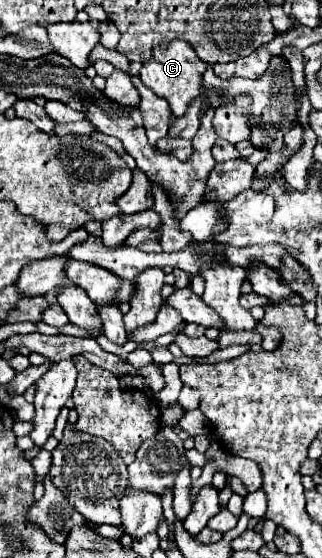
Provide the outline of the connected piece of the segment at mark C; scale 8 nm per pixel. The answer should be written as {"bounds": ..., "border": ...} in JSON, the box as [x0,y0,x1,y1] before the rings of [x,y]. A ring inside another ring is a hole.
{"bounds":[139,40,207,116],"border":[[[173,40],[169,44],[155,46],[153,56],[143,62],[139,76],[147,88],[151,88],[157,96],[169,102],[173,116],[181,116],[185,114],[185,106],[189,106],[189,102],[193,102],[193,98],[197,98],[197,94],[201,92],[201,80],[205,70],[207,70],[207,64],[201,62],[201,58],[195,54],[189,42]]]}

